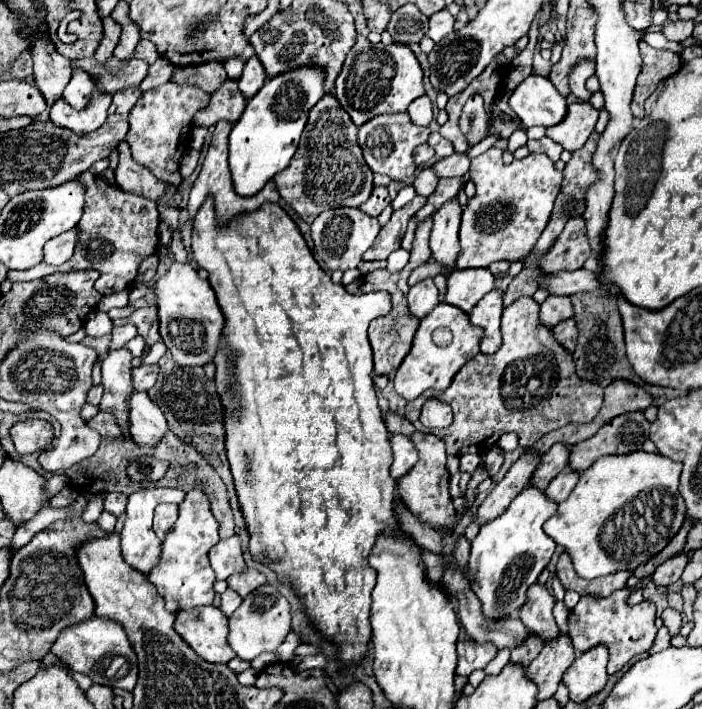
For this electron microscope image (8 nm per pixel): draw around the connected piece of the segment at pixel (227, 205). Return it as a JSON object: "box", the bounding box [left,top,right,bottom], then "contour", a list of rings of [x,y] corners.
{"box":[188,121,280,227],"contour":[[[220,121],[220,125],[214,127],[214,137],[212,137],[212,143],[210,143],[210,149],[208,149],[208,155],[202,163],[202,169],[200,169],[200,175],[190,191],[190,199],[188,199],[188,213],[190,217],[194,217],[198,213],[198,209],[202,207],[202,203],[206,201],[206,197],[212,197],[214,199],[214,211],[216,211],[216,223],[220,227],[224,227],[234,215],[238,213],[252,213],[256,209],[260,209],[264,203],[278,203],[280,201],[280,195],[276,193],[276,187],[274,187],[274,181],[270,181],[260,195],[256,197],[248,197],[248,199],[242,199],[242,197],[236,197],[236,191],[232,189],[232,179],[230,179],[230,173],[228,173],[228,135],[230,135],[230,129],[232,125],[224,125],[224,121]]]}

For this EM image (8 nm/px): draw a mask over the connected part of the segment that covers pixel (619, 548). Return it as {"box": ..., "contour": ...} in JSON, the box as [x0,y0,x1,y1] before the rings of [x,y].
{"box":[544,451,684,579],"contour":[[[636,451],[624,457],[600,457],[580,473],[570,497],[562,501],[556,515],[544,523],[544,531],[566,549],[576,573],[584,579],[596,579],[616,571],[634,571],[660,553],[684,523],[684,501],[680,501],[678,479],[680,463],[668,461],[668,457],[660,453]]]}

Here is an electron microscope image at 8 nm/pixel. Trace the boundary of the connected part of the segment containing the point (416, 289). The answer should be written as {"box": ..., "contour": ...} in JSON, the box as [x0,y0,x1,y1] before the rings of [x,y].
{"box":[408,279,438,319],"contour":[[[432,279],[422,281],[408,291],[408,313],[416,319],[424,319],[438,305],[438,289]]]}

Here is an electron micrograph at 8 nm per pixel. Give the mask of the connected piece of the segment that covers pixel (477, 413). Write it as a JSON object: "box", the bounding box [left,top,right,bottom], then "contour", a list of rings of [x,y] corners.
{"box":[406,297,604,455],"contour":[[[532,297],[516,301],[516,305],[502,313],[502,347],[494,355],[472,357],[460,373],[456,373],[452,385],[437,394],[442,403],[448,403],[454,411],[454,423],[448,429],[426,429],[420,423],[422,402],[435,396],[435,390],[427,389],[416,401],[406,405],[406,417],[422,433],[434,433],[446,443],[448,455],[490,451],[500,435],[514,431],[524,449],[532,447],[542,435],[560,429],[570,423],[592,421],[600,407],[604,389],[596,383],[580,381],[576,377],[572,357],[552,337],[550,329],[544,329],[538,321],[538,303]]]}

